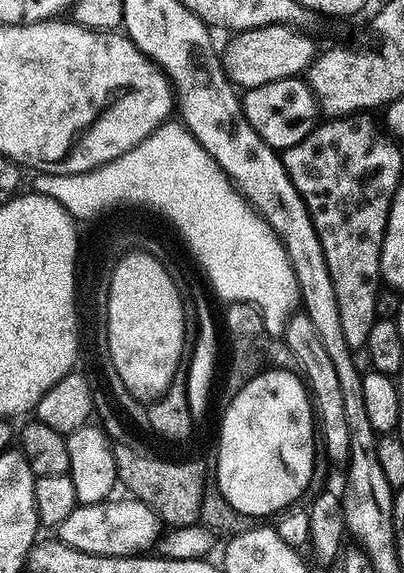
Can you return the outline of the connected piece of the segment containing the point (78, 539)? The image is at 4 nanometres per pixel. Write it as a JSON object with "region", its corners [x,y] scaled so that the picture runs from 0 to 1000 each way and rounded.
{"region":[[[270,869],[243,880],[198,880],[163,911],[144,923],[144,941],[153,949],[171,949],[183,960],[233,967],[235,970],[342,970],[369,962],[366,955],[384,951],[401,934],[401,909],[384,890],[334,869],[287,873]]]}

